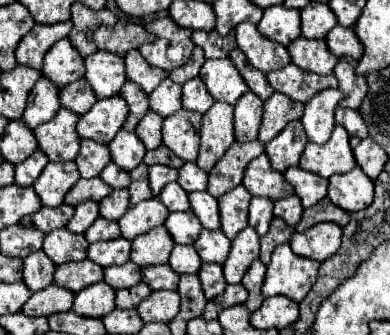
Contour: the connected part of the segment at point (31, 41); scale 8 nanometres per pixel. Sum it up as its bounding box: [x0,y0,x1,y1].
[16,21,72,69]

